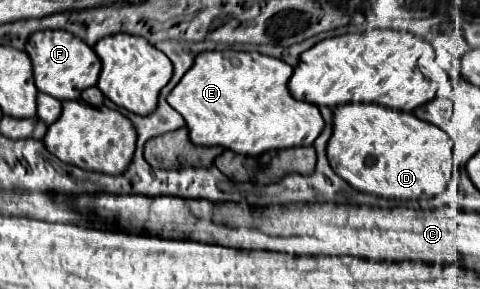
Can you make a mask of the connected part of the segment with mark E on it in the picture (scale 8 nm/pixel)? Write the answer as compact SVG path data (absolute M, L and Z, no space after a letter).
M205 51L195 57L193 67L169 93L167 103L179 111L187 123L189 137L195 145L221 145L243 155L261 155L269 149L310 146L323 131L323 117L317 105L297 101L291 97L287 83L293 75L293 67L281 59L251 51Z

